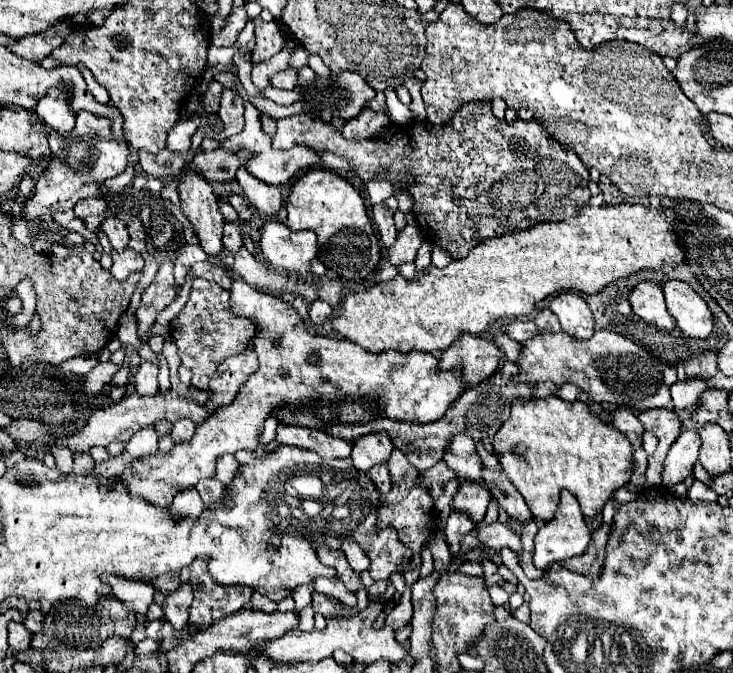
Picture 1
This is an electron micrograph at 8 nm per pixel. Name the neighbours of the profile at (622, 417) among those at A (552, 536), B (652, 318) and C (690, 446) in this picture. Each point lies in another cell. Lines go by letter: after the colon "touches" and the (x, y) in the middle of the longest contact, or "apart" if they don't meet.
A: apart
B: apart
C: apart

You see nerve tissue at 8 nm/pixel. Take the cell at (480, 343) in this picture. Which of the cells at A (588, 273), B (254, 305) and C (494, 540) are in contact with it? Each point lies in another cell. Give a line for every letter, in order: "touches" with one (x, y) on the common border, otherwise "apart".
A: touches (460, 336)
B: touches (451, 369)
C: apart

